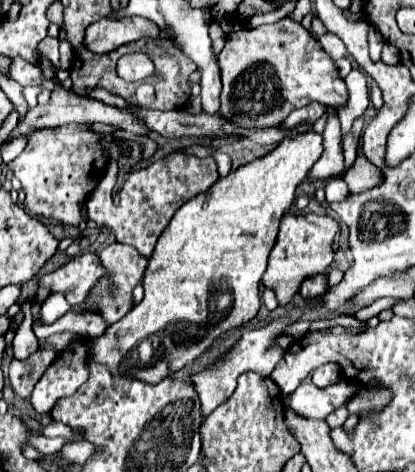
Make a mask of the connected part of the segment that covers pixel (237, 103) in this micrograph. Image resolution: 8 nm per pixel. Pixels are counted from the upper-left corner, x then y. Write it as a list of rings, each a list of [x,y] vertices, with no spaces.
[[[293,18],[277,20],[275,24],[265,24],[257,28],[241,28],[237,32],[227,34],[225,46],[221,54],[217,56],[219,68],[221,68],[221,80],[223,80],[223,92],[221,92],[221,106],[219,116],[227,122],[239,126],[239,128],[273,128],[283,126],[285,118],[311,102],[319,102],[327,108],[339,108],[347,100],[347,86],[343,78],[339,76],[335,62],[331,56],[323,50],[323,46],[313,38],[309,30],[305,30],[299,22]]]

